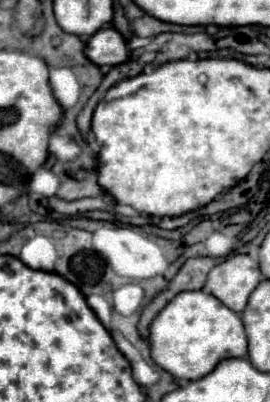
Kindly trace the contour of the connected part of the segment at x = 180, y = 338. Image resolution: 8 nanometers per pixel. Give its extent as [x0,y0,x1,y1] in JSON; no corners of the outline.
[150,291,248,381]

